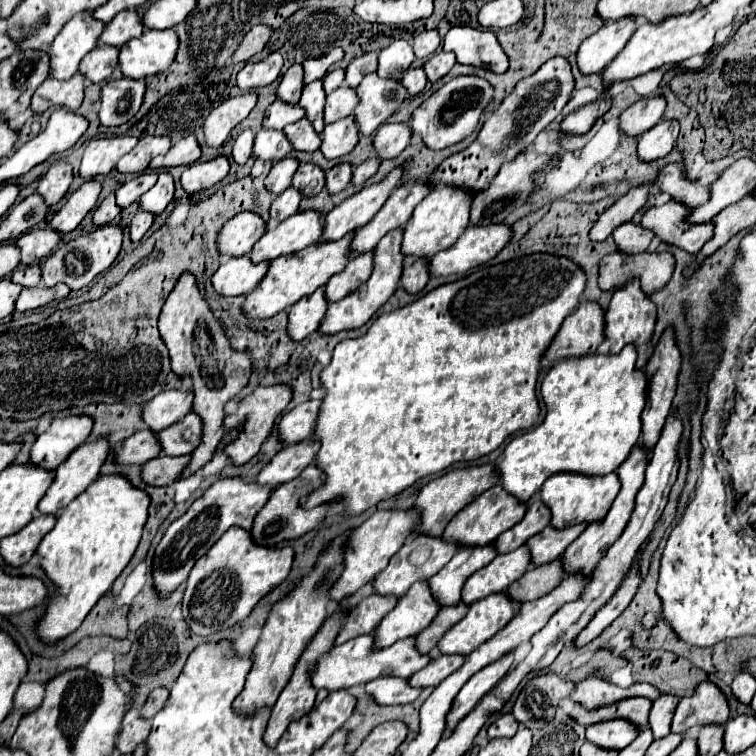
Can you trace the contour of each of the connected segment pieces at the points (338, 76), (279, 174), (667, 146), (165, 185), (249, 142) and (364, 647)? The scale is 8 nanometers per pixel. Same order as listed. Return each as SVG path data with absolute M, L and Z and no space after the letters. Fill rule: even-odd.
M333 70L333 72L329 72L329 74L323 78L323 90L325 90L327 94L331 94L335 88L339 88L339 86L343 84L343 76L345 76L343 70Z
M283 158L283 160L279 160L279 162L271 168L269 176L265 178L265 188L267 188L273 196L279 196L285 188L289 188L289 182L291 182L291 178L293 178L297 166L299 166L299 162L293 160L293 158Z
M659 122L649 130L649 134L643 134L637 144L637 156L643 162L653 162L669 154L677 142L677 122Z
M167 172L159 174L157 184L139 198L139 210L149 212L153 216L159 216L169 206L169 202L173 200L173 192L175 192L173 176Z
M245 130L245 132L241 132L239 136L237 136L237 140L235 140L235 144L233 144L233 152L231 152L231 158L239 164L239 166L243 166L249 158L251 158L251 148L253 148L253 138L255 138L255 134L251 132L251 130Z
M367 634L367 636L353 638L341 646L333 646L329 652L325 652L321 658L317 658L317 662L311 670L311 686L315 690L325 688L331 692L331 690L365 684L379 676L411 678L417 670L421 670L429 662L429 656L417 654L413 642L415 642L415 638L407 638L407 640L395 642L393 646L389 646L389 650L373 650L373 636Z

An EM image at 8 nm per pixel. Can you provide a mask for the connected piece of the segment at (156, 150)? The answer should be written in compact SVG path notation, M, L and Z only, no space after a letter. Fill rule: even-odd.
M143 136L137 146L125 154L119 162L117 162L117 170L121 174L143 174L149 168L149 162L159 156L165 154L171 148L169 138L157 138L157 136Z

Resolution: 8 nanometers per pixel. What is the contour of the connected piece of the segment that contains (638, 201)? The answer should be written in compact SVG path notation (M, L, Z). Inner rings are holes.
M645 184L639 186L639 188L631 188L631 192L627 196L617 200L611 208L607 208L599 216L599 222L595 222L595 226L589 232L591 242L607 240L617 226L633 220L633 216L645 206L647 198L649 198L649 194L647 194L647 186Z

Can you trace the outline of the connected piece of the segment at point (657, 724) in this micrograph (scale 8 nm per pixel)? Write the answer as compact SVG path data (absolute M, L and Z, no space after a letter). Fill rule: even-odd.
M663 694L653 702L649 712L649 728L653 732L653 738L665 738L671 730L671 718L675 712L679 698L665 698Z

